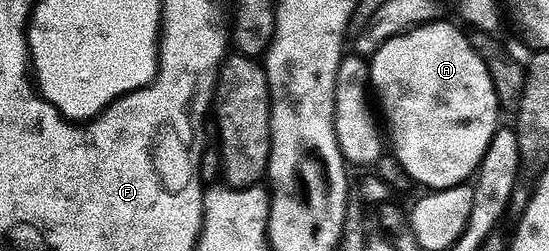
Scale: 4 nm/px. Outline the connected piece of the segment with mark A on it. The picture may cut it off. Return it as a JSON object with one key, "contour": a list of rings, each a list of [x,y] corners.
{"contour":[[[431,22],[394,36],[370,59],[370,87],[386,124],[391,154],[393,151],[401,169],[414,182],[428,187],[424,189],[429,192],[467,184],[477,174],[502,123],[502,108],[494,93],[494,81],[490,81],[490,73],[482,57],[478,57],[471,38],[442,22]]]}

